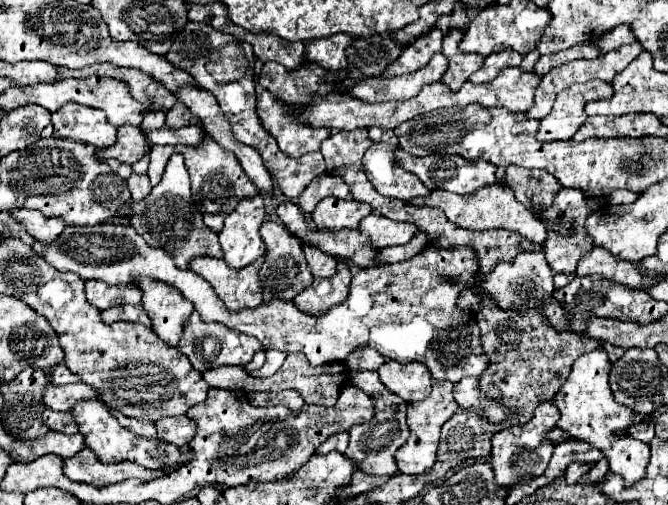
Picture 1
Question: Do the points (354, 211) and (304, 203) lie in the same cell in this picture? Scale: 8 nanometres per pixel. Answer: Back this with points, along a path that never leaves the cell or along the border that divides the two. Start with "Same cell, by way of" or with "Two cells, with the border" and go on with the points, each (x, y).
Two cells, with the border (314, 213), (317, 204), (319, 204), (319, 202), (321, 202), (323, 198), (334, 196), (338, 199), (345, 199), (349, 196)

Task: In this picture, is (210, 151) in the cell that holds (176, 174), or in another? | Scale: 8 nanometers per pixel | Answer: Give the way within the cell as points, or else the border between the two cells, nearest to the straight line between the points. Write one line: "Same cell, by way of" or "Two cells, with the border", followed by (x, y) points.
Two cells, with the border (153, 186), (161, 181), (169, 158), (174, 153), (181, 153), (184, 156), (184, 163), (190, 176), (193, 202), (196, 202), (196, 207), (198, 208)

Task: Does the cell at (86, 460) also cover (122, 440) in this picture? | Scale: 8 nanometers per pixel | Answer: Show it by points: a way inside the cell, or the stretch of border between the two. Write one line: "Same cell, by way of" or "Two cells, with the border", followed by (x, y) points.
Two cells, with the border (86, 447), (89, 447), (97, 455), (98, 461), (103, 461), (106, 463), (131, 461), (136, 462), (138, 465), (144, 466), (146, 469), (168, 469)

